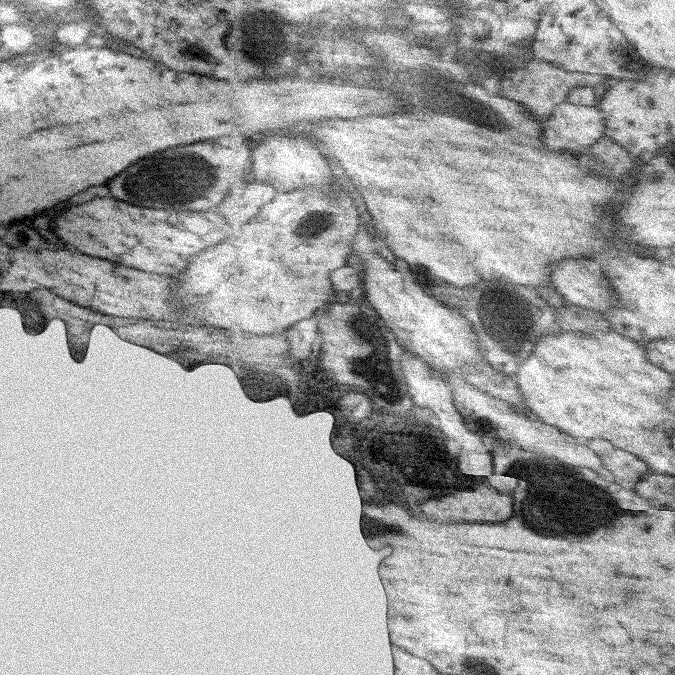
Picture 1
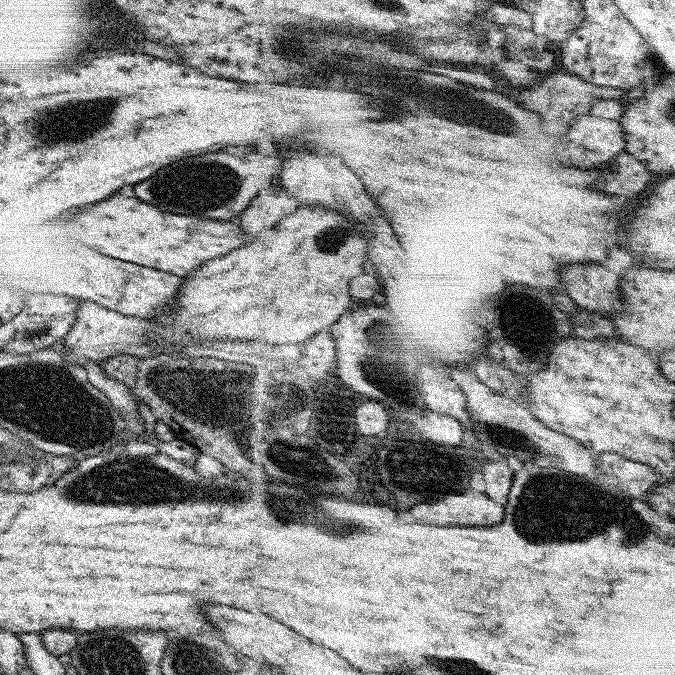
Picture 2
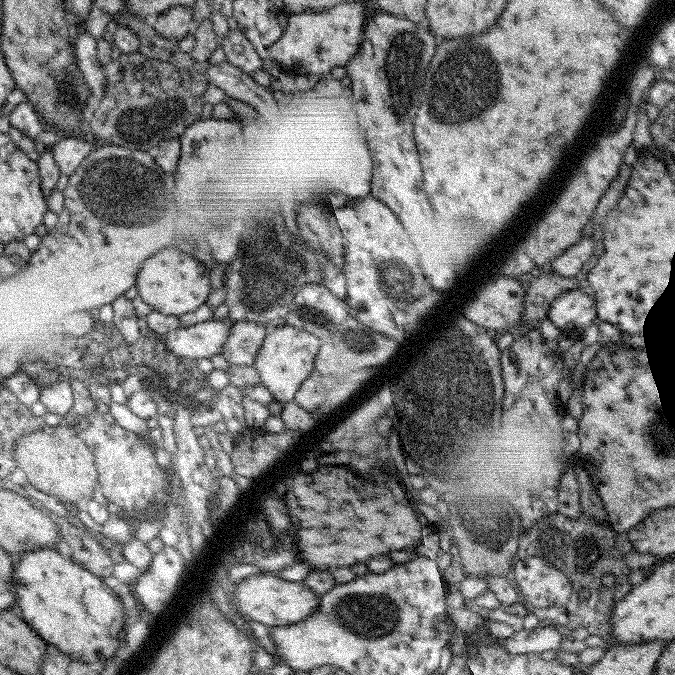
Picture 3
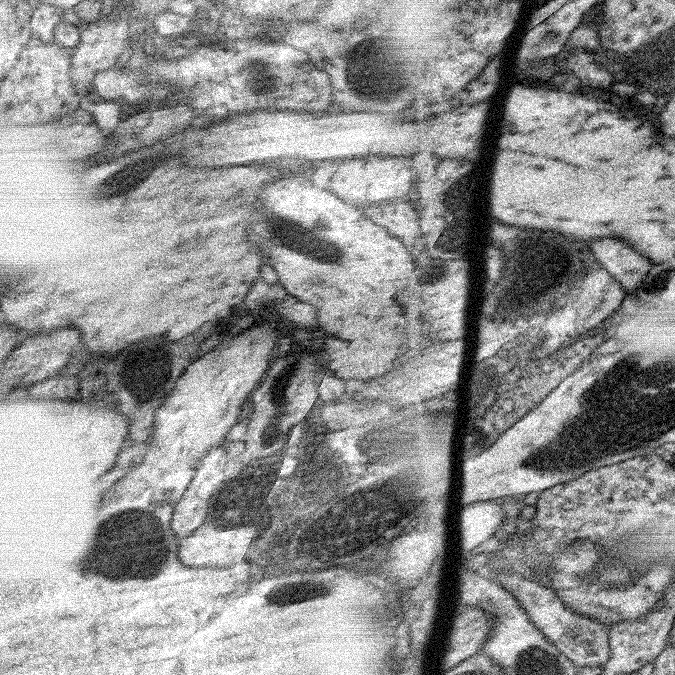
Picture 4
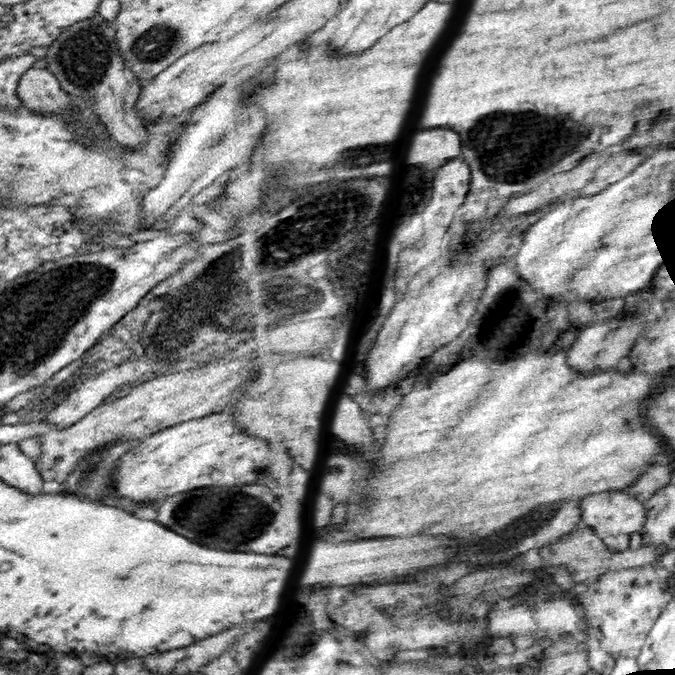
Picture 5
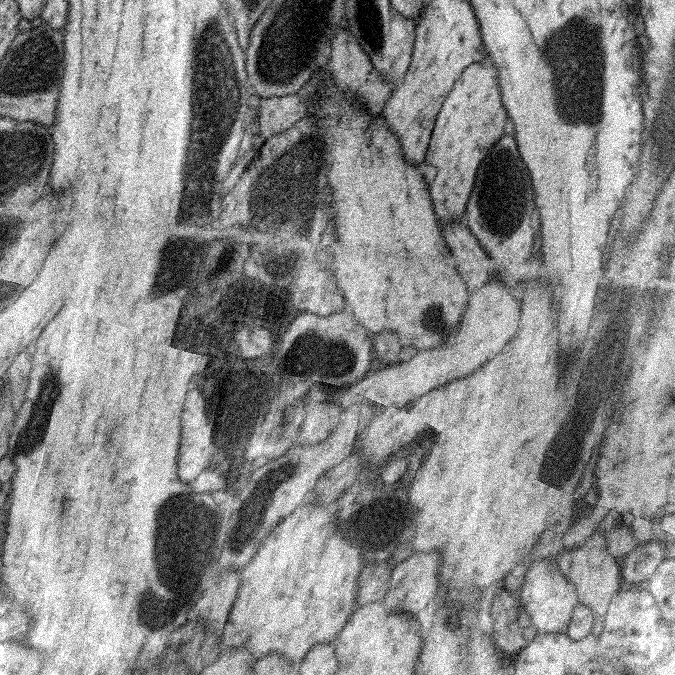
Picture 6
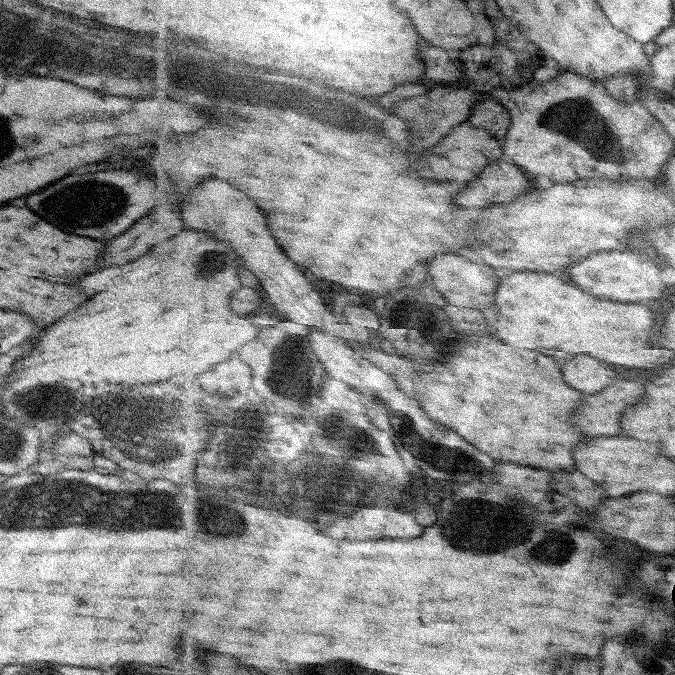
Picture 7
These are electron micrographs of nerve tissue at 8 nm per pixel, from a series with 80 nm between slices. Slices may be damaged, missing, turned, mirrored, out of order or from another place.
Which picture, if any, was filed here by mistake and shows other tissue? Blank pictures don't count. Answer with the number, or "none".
3

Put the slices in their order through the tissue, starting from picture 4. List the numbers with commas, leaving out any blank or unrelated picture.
4, 5, 1, 2, 6, 7

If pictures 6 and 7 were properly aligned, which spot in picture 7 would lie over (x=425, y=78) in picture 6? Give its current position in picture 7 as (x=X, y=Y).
(x=11, y=297)

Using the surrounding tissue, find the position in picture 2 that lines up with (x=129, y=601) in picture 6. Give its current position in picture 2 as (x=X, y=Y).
(x=621, y=559)

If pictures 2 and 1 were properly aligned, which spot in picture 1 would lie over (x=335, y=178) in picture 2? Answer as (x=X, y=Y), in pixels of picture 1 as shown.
(x=306, y=169)

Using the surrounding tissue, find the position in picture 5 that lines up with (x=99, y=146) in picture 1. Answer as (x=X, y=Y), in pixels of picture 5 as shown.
(x=148, y=555)

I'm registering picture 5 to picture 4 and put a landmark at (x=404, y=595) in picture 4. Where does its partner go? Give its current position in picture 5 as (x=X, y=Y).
(x=282, y=149)

